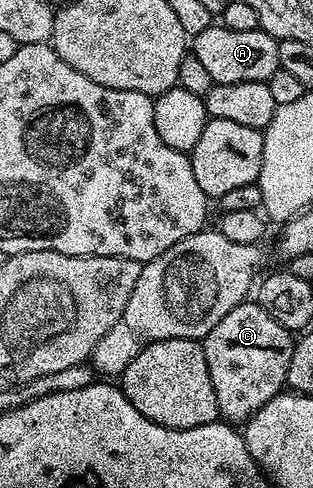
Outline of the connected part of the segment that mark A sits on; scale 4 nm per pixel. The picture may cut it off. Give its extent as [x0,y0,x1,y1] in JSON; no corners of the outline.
[190,22,280,84]

